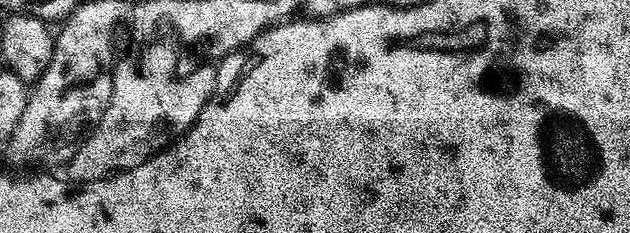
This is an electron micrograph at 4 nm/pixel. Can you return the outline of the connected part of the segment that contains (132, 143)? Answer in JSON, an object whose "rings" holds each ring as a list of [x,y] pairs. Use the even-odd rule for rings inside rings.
{"rings":[[[124,56],[115,61],[112,68],[112,90],[103,114],[95,121],[85,138],[73,149],[65,168],[67,179],[74,184],[97,182],[112,173],[132,169],[148,157],[162,150],[187,130],[208,102],[216,87],[217,74],[213,65],[200,66],[187,75],[180,76],[178,84],[172,84],[166,76],[148,74],[156,62],[144,62],[138,70],[128,65],[138,63],[134,56]],[[138,74],[148,74],[138,80]]]}

